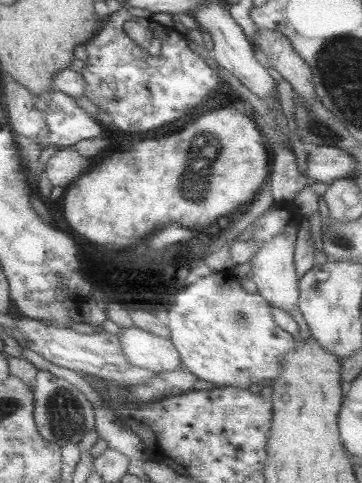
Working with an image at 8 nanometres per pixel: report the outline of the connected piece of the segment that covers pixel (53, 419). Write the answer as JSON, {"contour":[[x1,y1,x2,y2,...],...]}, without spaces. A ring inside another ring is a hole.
{"contour":[[50,370,38,372,35,388,37,400,36,418,42,436,63,448,70,444,80,445,84,438,97,428,96,408,88,396,76,384,58,378]]}

